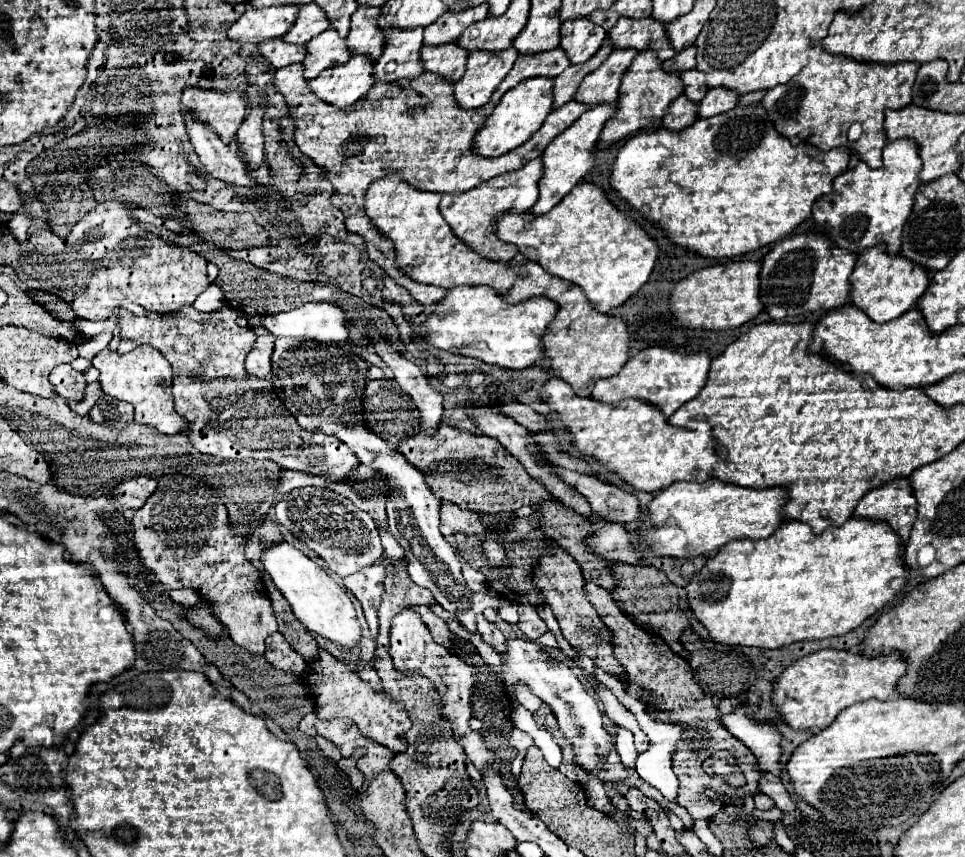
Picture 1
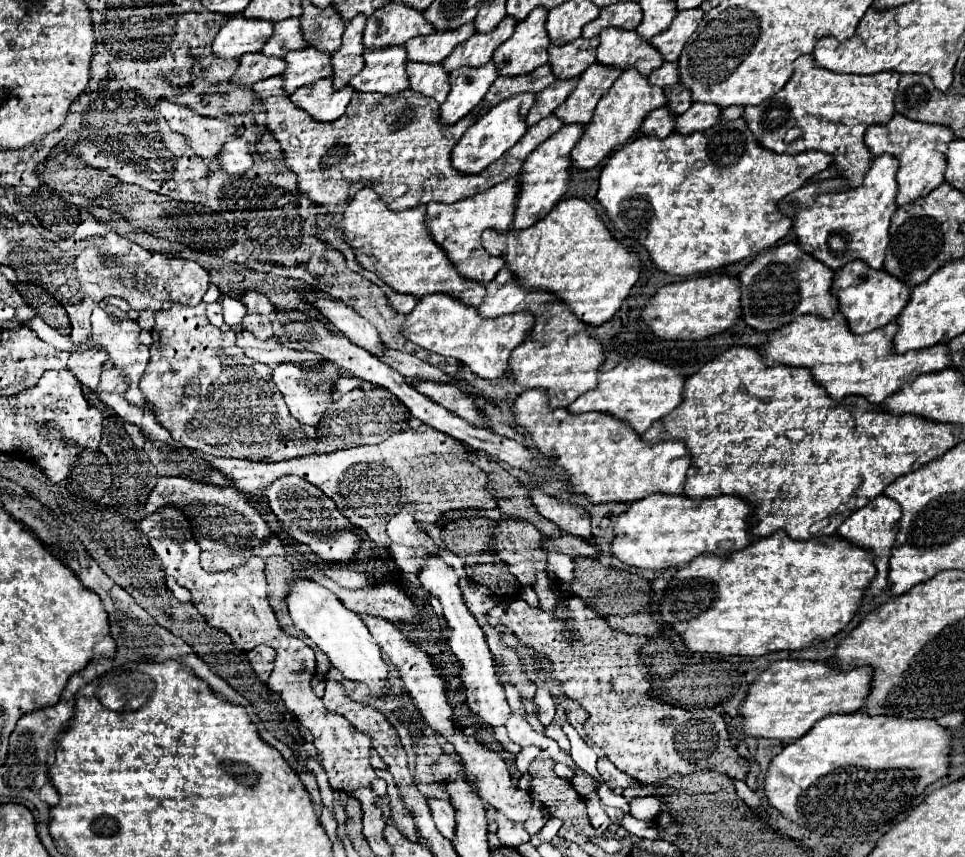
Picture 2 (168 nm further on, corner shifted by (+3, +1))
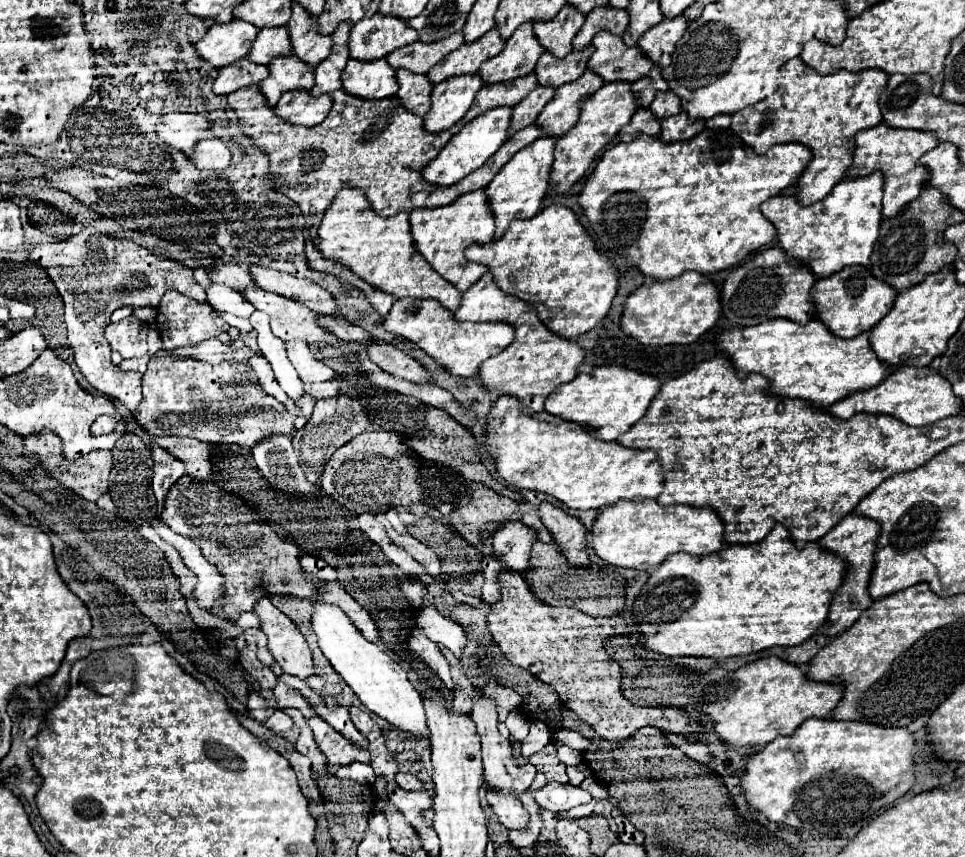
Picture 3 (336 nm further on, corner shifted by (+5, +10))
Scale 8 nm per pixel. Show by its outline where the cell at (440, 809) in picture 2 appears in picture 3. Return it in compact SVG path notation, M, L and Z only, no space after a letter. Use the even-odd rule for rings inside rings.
M398 774L400 786L404 786L406 790L424 790L424 782L418 780L414 774Z

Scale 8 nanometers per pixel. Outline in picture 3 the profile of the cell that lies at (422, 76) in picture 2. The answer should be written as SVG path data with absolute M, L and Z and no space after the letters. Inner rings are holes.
M404 68L396 70L396 80L398 80L398 98L402 104L412 110L414 114L426 114L430 110L430 94L432 94L432 82L428 80L426 74L412 74Z

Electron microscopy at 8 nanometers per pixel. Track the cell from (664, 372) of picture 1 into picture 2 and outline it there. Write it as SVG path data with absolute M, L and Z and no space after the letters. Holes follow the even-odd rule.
M632 357L632 359L624 359L614 369L600 373L598 387L578 397L566 409L570 413L600 411L614 415L616 419L622 419L642 435L654 421L668 415L682 401L682 387L684 387L684 377L678 375L670 365L662 365L646 357Z

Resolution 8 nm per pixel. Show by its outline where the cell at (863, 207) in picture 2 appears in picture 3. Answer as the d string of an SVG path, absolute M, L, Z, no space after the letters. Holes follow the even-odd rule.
M872 172L860 178L844 178L824 200L810 206L800 204L796 196L774 196L760 210L776 226L780 248L788 256L802 260L818 278L824 278L850 264L870 266L874 242L880 236L880 222L884 220L882 184L884 174Z

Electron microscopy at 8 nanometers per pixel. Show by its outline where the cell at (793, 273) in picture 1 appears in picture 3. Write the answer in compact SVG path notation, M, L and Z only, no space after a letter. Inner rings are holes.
M766 248L752 254L744 264L732 268L722 284L722 312L738 326L752 326L770 318L788 318L806 324L816 316L816 304L810 300L816 276L796 258L788 258L780 248Z

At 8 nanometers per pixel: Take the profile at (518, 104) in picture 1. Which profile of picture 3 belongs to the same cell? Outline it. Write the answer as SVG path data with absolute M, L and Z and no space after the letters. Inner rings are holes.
M498 106L498 108L492 108L492 110L476 116L472 122L462 126L462 130L458 134L454 134L450 138L450 142L442 148L442 152L436 156L436 160L424 168L424 178L432 184L450 186L450 184L462 180L464 176L468 176L470 172L474 172L476 168L484 166L486 160L490 156L494 156L494 152L506 142L510 118L512 118L512 106Z

